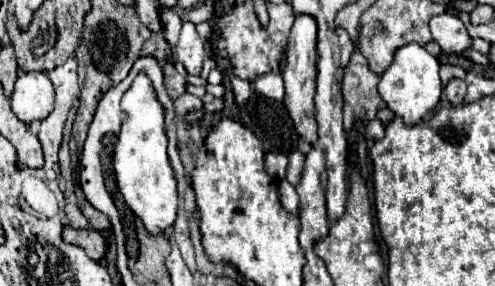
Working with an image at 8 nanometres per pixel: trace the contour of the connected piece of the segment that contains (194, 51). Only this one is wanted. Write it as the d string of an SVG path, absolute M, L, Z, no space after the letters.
M182 23L176 51L178 51L178 59L186 67L188 75L200 75L202 61L204 61L204 41L198 37L192 23Z

